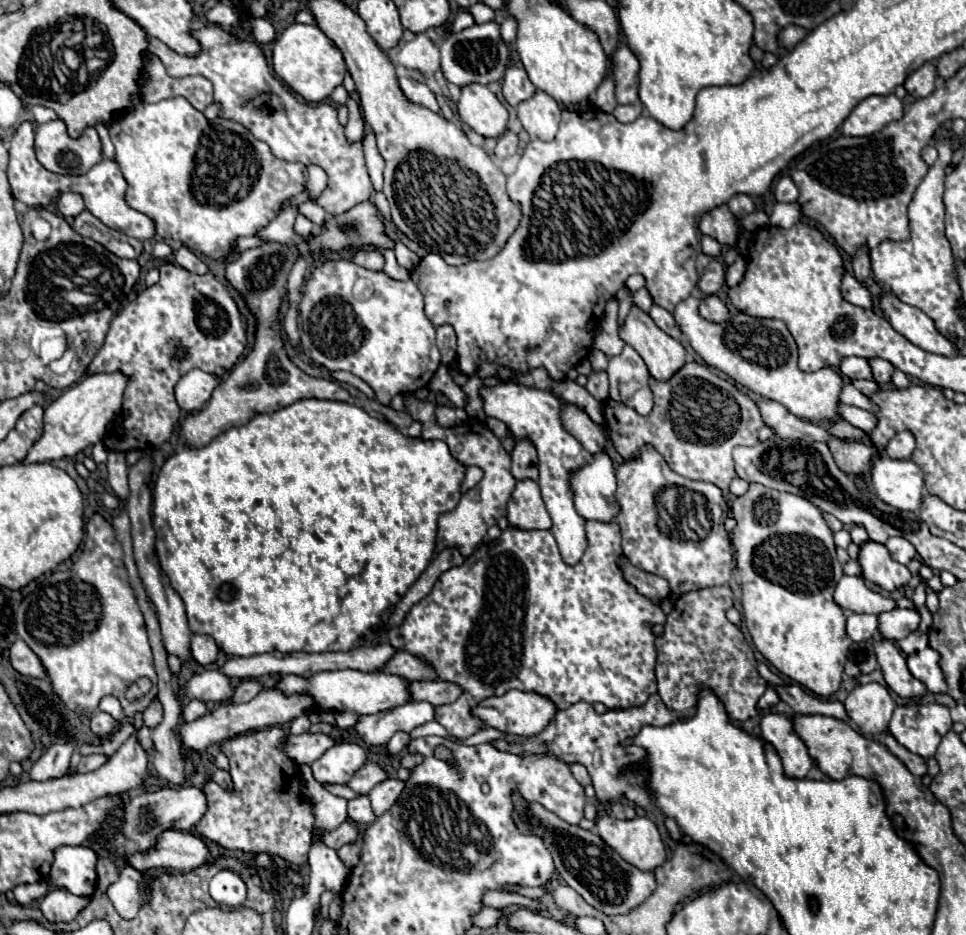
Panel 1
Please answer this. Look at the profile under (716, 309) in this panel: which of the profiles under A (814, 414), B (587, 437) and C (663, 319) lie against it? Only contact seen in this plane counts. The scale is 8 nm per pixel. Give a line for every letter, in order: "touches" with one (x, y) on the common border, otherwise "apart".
A: touches (711, 320)
B: apart
C: apart

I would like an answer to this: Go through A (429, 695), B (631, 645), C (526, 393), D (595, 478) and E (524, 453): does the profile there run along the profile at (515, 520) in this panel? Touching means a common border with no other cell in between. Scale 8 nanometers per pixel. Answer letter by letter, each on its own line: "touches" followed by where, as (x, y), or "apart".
A: apart
B: touches (527, 528)
C: touches (544, 504)
D: apart
E: touches (527, 478)

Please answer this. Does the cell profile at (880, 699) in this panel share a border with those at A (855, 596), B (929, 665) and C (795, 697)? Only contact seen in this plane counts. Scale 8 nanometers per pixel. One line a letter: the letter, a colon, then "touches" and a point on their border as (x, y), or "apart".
A: apart
B: apart
C: touches (846, 711)

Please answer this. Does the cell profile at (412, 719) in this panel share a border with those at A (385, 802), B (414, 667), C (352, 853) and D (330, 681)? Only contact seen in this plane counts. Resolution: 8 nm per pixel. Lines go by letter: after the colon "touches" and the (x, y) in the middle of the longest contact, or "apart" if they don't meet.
A: apart
B: apart
C: apart
D: touches (384, 710)

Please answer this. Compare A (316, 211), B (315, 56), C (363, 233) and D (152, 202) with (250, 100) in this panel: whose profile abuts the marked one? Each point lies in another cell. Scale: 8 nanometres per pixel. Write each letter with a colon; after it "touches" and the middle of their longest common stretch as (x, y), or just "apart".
A: touches (321, 207)
B: touches (292, 91)
C: touches (349, 208)
D: touches (262, 140)

